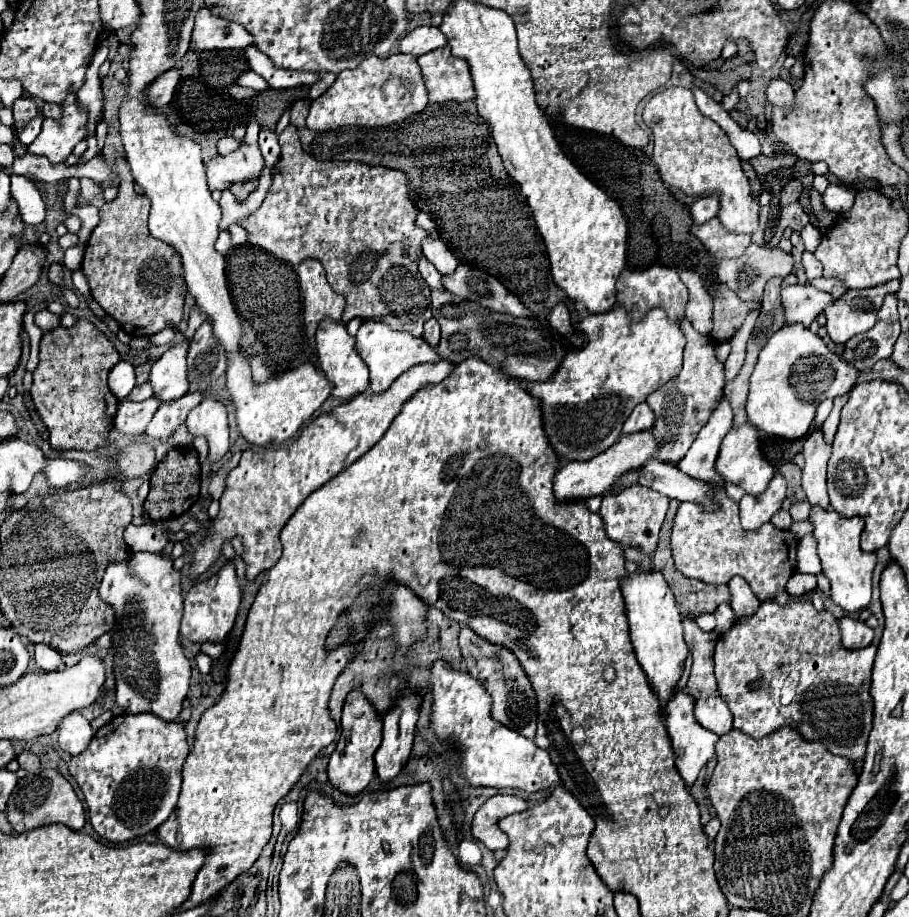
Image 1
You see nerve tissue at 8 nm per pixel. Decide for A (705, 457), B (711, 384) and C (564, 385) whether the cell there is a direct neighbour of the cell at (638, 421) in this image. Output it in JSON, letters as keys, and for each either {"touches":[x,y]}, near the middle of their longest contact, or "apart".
{"A":"apart","B":{"touches":[653,412]},"C":{"touches":[628,415]}}

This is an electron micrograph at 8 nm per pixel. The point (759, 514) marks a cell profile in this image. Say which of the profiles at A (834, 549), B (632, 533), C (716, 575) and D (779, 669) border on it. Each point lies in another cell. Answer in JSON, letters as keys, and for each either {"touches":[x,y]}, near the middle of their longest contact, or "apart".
{"A":"apart","B":"apart","C":{"touches":[746,528]},"D":"apart"}

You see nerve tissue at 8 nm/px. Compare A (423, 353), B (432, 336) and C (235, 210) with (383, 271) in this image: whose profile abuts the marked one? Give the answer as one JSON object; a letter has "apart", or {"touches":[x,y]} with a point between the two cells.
{"A":{"touches":[392,328]},"B":{"touches":[424,324]},"C":{"touches":[263,199]}}

